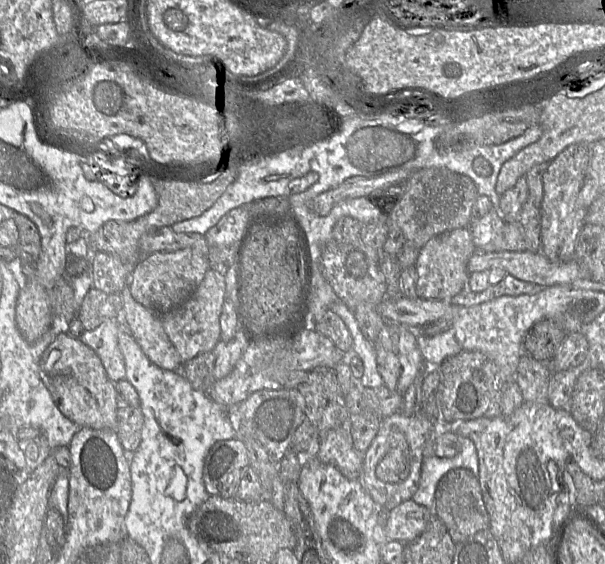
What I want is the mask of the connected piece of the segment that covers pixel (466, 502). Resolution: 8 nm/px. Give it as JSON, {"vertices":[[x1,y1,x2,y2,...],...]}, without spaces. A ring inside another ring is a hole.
{"vertices":[[469,469,450,470,440,479,435,492,433,514,444,523,454,544,467,540,479,531,489,529,489,516,479,480]]}

